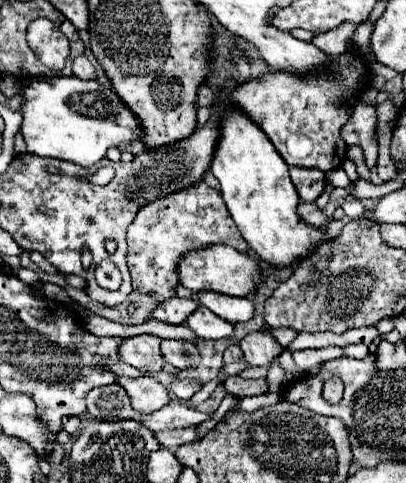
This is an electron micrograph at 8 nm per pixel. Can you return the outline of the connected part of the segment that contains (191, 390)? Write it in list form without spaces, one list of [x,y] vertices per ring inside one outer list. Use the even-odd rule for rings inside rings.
[[[173,378],[173,382],[169,384],[169,390],[179,398],[179,400],[189,400],[197,390],[199,390],[199,382],[191,380],[191,378]]]

